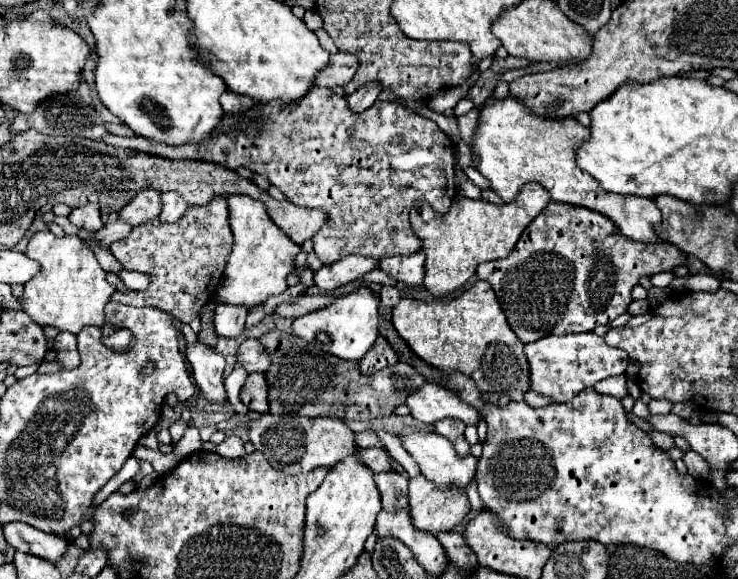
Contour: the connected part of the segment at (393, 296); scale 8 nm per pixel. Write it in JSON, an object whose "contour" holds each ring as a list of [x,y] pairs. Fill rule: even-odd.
{"contour":[[[383,287],[379,297],[381,297],[381,305],[387,307],[387,309],[393,309],[399,303],[399,299],[401,299],[399,291],[395,287]]]}

